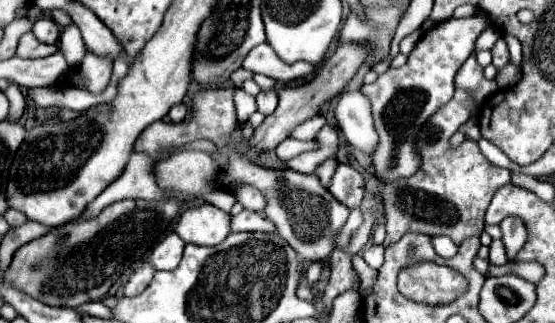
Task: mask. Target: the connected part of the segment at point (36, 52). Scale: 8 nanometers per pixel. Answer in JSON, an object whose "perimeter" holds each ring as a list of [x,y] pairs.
{"perimeter":[[[32,33],[30,35],[22,35],[18,41],[18,49],[16,55],[22,59],[38,59],[38,57],[48,57],[52,53],[56,53],[58,47],[56,45],[48,45],[48,43],[40,43]]]}

